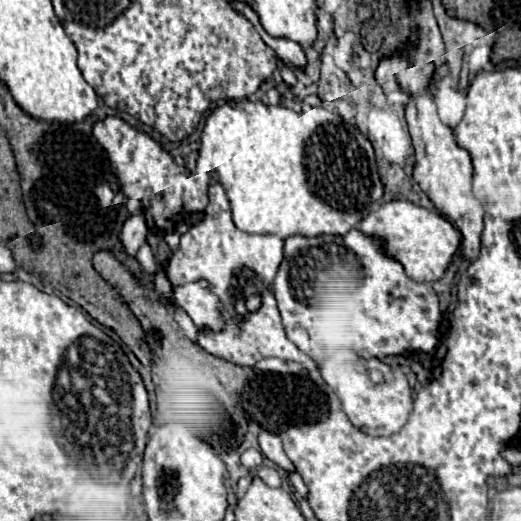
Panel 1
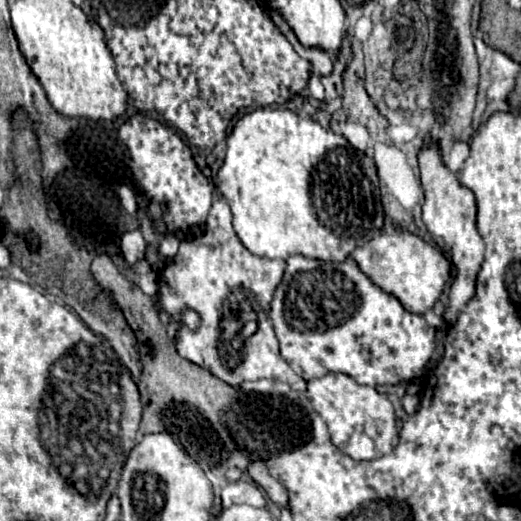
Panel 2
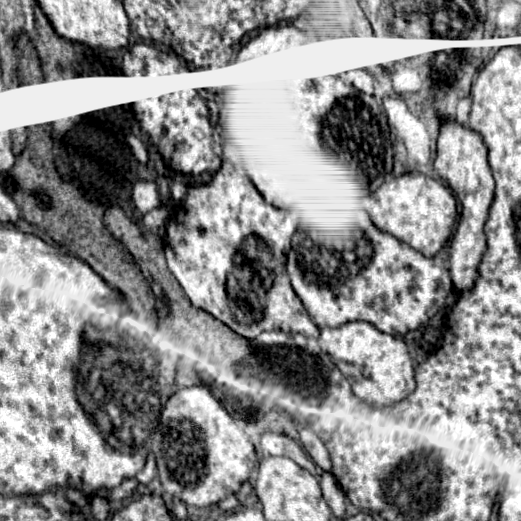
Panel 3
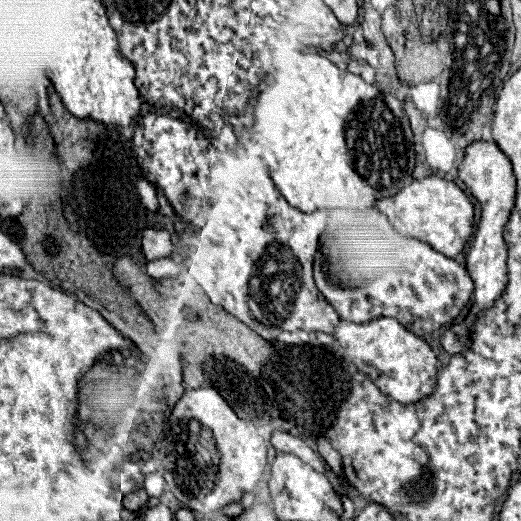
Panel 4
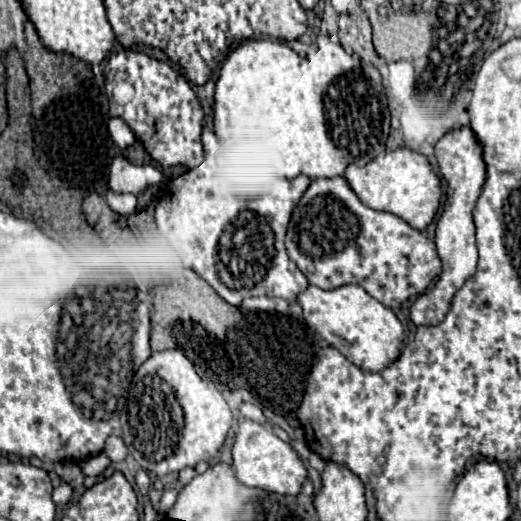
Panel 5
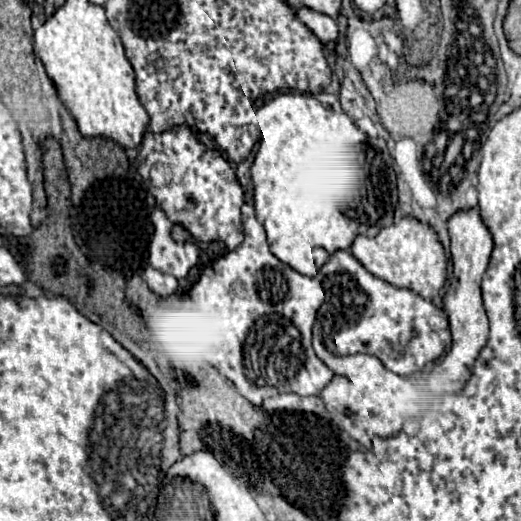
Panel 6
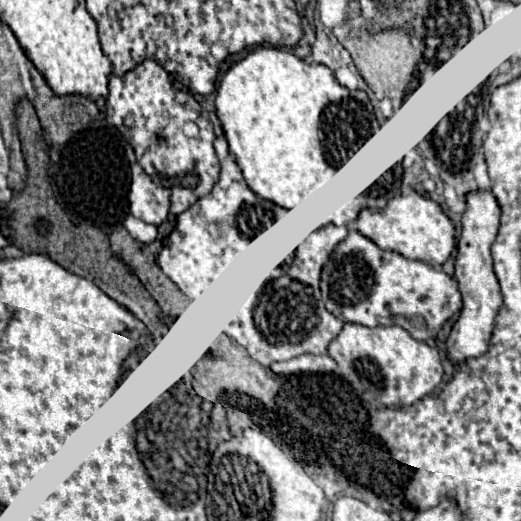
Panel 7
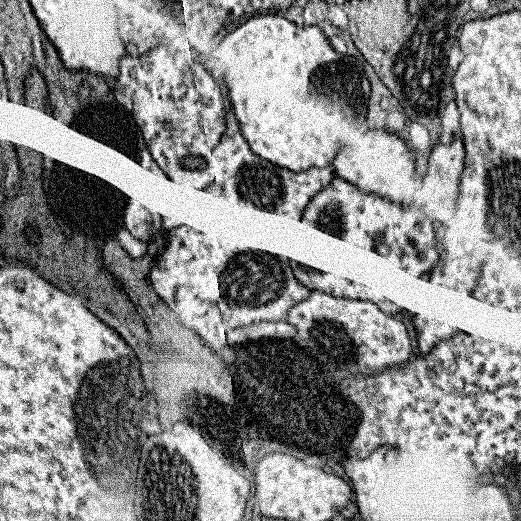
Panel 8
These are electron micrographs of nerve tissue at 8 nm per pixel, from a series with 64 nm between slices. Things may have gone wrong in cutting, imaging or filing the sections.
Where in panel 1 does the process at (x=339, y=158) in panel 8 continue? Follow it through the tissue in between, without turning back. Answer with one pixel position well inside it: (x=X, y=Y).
(x=425, y=244)

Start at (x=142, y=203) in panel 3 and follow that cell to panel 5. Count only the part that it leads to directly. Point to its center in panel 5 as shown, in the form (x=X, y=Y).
(x=124, y=178)

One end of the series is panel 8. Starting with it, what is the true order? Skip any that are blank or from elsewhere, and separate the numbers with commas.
8, 7, 6, 5, 4, 3, 2, 1

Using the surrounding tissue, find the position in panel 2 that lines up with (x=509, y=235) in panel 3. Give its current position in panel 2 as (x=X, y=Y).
(x=495, y=294)

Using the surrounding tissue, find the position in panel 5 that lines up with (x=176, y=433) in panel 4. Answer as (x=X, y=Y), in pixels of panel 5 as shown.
(x=139, y=394)

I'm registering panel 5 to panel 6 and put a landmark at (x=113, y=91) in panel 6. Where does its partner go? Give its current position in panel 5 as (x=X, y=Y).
(x=78, y=7)

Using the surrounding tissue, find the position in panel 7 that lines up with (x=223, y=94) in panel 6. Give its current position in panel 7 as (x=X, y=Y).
(x=181, y=29)

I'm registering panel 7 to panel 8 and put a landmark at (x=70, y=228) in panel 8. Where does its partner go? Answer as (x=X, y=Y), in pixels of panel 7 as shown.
(x=78, y=220)

